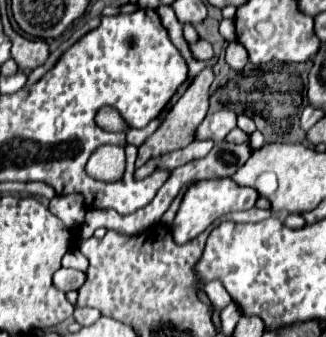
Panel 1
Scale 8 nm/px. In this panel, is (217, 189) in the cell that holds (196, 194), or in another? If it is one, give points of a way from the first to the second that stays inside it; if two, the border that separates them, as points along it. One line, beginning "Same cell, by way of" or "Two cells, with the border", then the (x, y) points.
Same cell, by way of (208, 190)

